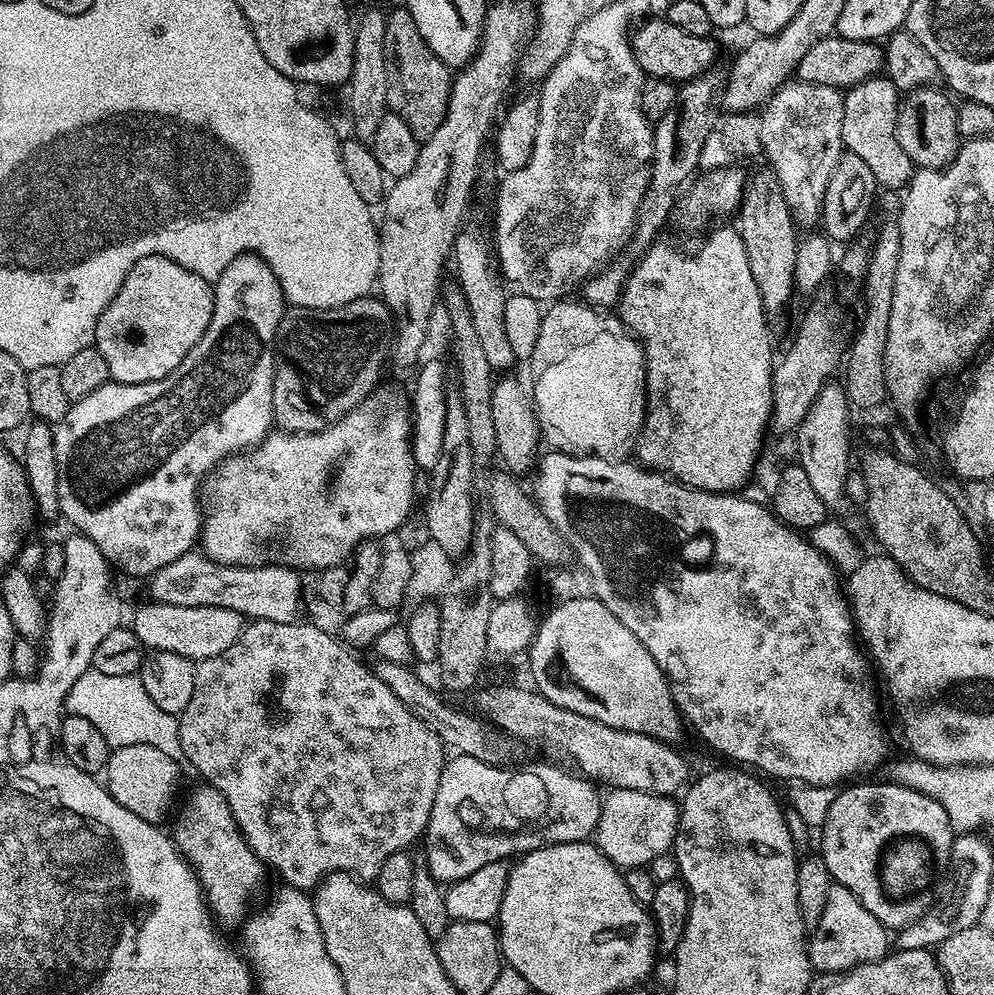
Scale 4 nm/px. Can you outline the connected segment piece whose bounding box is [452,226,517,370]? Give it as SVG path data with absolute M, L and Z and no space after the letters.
M461 227L460 233L456 236L456 241L452 247L454 264L456 260L456 276L460 279L458 288L465 296L469 304L470 317L473 318L475 333L478 334L479 344L483 347L483 353L493 370L508 370L511 364L517 363L514 350L510 347L508 335L506 335L506 322L502 318L506 311L506 302L509 293L506 289L505 281L494 263L494 252L486 241L480 237L480 232L476 228Z

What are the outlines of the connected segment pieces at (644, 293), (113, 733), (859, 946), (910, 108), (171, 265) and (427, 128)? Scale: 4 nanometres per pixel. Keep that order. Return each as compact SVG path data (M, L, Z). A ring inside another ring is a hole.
M735 227L714 228L707 233L709 236L701 242L700 249L690 253L689 256L684 252L679 252L672 244L653 243L652 247L641 255L644 257L637 262L636 269L627 273L624 287L619 293L621 296L618 315L623 320L624 327L644 345L648 413L644 415L644 429L636 439L635 459L643 467L654 472L665 473L679 480L681 484L687 484L690 488L700 488L703 492L732 494L743 489L753 479L758 461L761 459L759 456L760 447L764 444L764 431L766 433L769 431L772 418L774 356L772 358L772 340L768 337L767 326L764 325L766 313L762 306L762 298L758 294L758 286L754 286L754 274L750 274L750 262L746 262L746 246L740 235L736 233Z
M95 670L82 674L82 678L70 686L66 712L70 716L87 718L94 726L98 726L110 749L139 744L154 746L154 750L162 750L162 754L174 758L174 762L180 766L181 777L188 779L189 776L192 782L200 780L198 769L186 758L186 750L182 750L179 719L166 714L166 710L161 710L159 706L154 706L139 675L115 676Z
M833 882L826 897L826 910L822 910L822 918L818 926L811 929L807 941L809 965L820 974L843 974L860 964L875 964L890 951L888 936L889 929L878 922L846 886Z
M917 86L900 101L896 127L898 146L906 150L906 154L917 169L944 168L958 154L962 143L958 130L957 105L952 104L953 97L943 87L941 88L940 86Z
M147 256L139 260L130 270L130 274L126 274L118 294L114 294L114 298L102 310L102 314L97 320L94 347L100 351L102 358L106 358L109 377L117 384L141 384L142 382L154 382L158 378L166 378L166 374L170 374L175 370L182 362L182 358L186 358L186 354L190 354L190 350L194 350L194 346L200 341L202 334L206 334L206 326L210 326L213 291L213 285L209 281L204 280L190 270L186 270L186 266L178 266L178 262L174 262L170 258L165 256Z
M397 6L393 12L387 13L385 22L385 60L387 71L387 111L398 114L406 126L410 126L410 134L418 141L426 141L438 126L442 126L442 118L446 118L448 99L452 89L453 73L447 64L430 50L426 38L418 30L414 18L407 8Z

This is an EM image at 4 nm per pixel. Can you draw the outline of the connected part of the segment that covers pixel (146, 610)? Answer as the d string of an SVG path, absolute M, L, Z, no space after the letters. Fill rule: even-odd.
M147 603L137 610L132 629L136 637L151 651L168 650L199 662L228 650L246 627L246 618L236 610L229 610L226 607Z

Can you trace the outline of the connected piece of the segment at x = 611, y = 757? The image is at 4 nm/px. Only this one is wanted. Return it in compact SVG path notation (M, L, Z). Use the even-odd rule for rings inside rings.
M512 684L488 688L477 694L476 704L489 721L496 723L493 725L499 731L522 742L534 740L569 756L581 768L577 769L597 785L675 797L689 783L688 764L682 753L675 752L673 745L646 734L611 728L594 718L586 718L586 714L574 714L574 710L554 706L554 702L528 688L515 688Z

